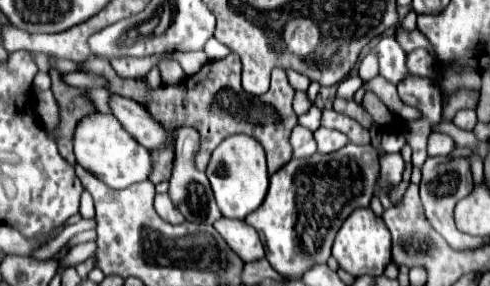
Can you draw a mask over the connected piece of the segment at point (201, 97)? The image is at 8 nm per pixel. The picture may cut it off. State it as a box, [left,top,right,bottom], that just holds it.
[81,53,297,173]

